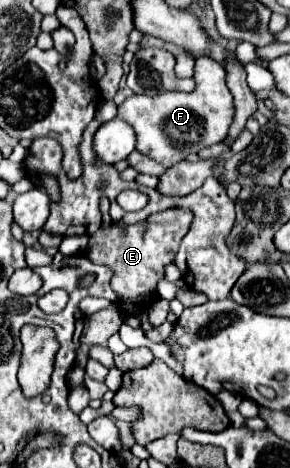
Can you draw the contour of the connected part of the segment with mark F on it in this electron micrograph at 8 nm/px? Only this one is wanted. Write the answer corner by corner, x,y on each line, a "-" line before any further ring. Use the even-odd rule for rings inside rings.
197,58
193,78
197,82
197,90
191,94
185,94
185,92
165,92
159,96
137,96
137,94
133,94
117,110
117,116
135,128
137,150
141,154
147,154
149,158
161,162
167,168
185,160
185,156
191,152
197,154
203,146
223,142
227,132
229,132
229,126
233,122
233,96
225,84
225,68
213,58

